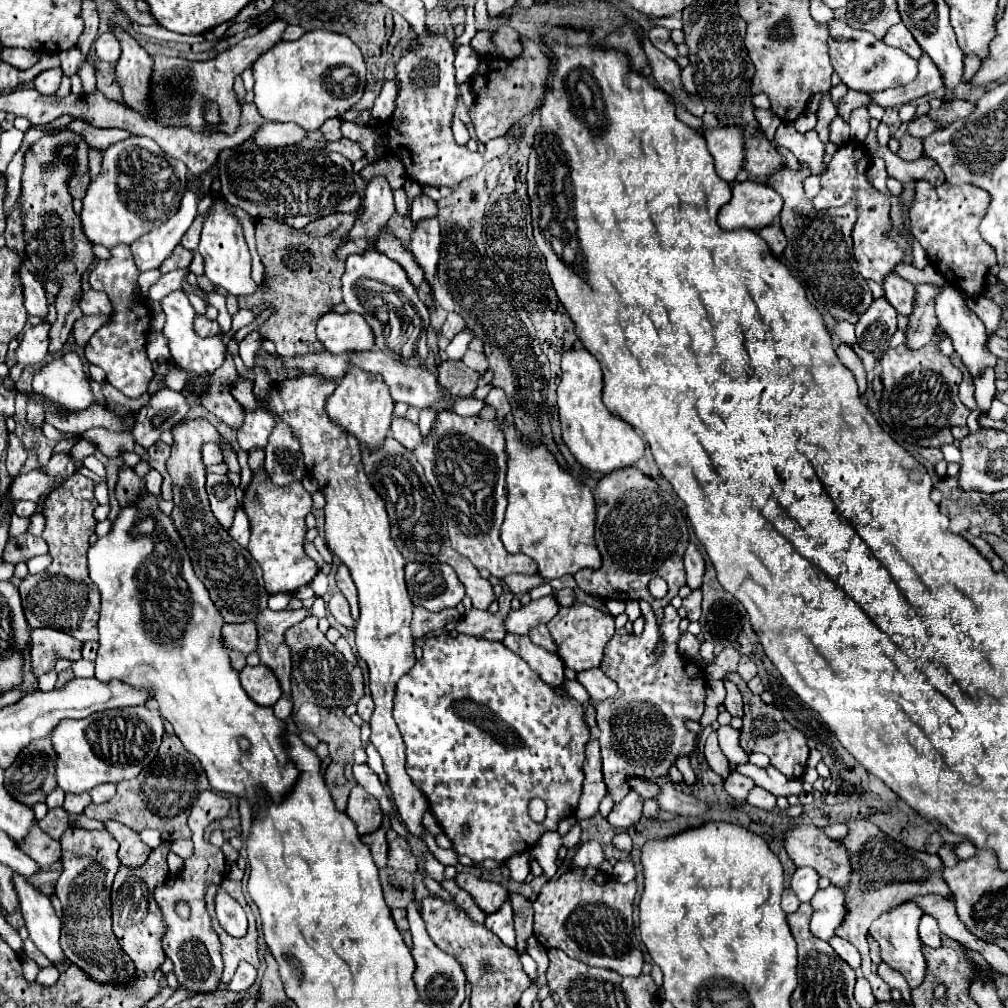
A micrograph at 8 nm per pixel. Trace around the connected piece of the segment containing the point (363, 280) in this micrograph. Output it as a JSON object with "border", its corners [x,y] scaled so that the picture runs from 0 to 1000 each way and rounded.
{"border":[[[371,244],[363,246],[359,252],[349,252],[343,258],[343,270],[339,274],[341,302],[347,310],[359,312],[369,323],[373,335],[371,347],[389,351],[401,361],[417,363],[425,353],[423,331],[427,323],[427,313],[423,302],[415,296],[413,286],[407,282],[403,268]]]}

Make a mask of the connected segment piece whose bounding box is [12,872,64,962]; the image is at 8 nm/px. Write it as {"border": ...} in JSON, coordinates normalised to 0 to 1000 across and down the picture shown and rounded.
{"border":[[[14,865],[14,881],[18,885],[22,909],[26,913],[26,921],[30,933],[44,944],[52,954],[62,954],[63,946],[60,940],[60,921],[62,915],[54,905],[50,889],[42,887],[36,879],[28,875],[28,871]]]}

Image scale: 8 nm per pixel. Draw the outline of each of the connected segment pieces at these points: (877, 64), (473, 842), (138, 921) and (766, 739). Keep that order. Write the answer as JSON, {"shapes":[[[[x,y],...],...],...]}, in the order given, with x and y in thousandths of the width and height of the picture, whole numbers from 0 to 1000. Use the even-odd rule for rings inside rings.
{"shapes":[[[[835,20],[823,22],[823,60],[827,65],[827,71],[835,77],[835,81],[851,91],[869,91],[869,89],[881,89],[889,85],[899,85],[911,75],[911,60],[903,58],[897,50],[877,44],[875,40],[869,40],[867,34],[861,34],[857,30],[845,30]]],[[[444,629],[425,633],[421,637],[421,651],[413,657],[413,661],[405,667],[405,671],[397,673],[397,677],[393,681],[391,714],[397,722],[397,728],[399,728],[401,738],[403,738],[403,766],[405,766],[407,774],[411,776],[411,780],[417,782],[421,786],[421,790],[425,792],[429,808],[433,810],[433,813],[435,813],[437,821],[440,823],[440,827],[450,835],[450,843],[454,847],[462,847],[470,855],[480,855],[480,853],[498,855],[508,845],[526,843],[530,839],[530,835],[536,831],[538,825],[552,823],[556,812],[569,808],[571,796],[573,796],[575,784],[577,784],[577,774],[579,774],[579,766],[577,766],[579,740],[585,734],[585,724],[579,716],[579,702],[577,702],[575,696],[571,696],[569,692],[560,688],[558,685],[548,685],[544,679],[540,679],[538,673],[516,651],[508,649],[508,645],[504,645],[498,637],[480,635],[480,633],[462,631],[462,629],[456,629],[454,633],[448,633]],[[528,792],[538,792],[542,796],[544,804],[542,804],[542,813],[538,817],[532,817],[524,810],[524,796]],[[460,817],[466,821],[464,829],[458,829],[458,819]]],[[[161,837],[155,843],[151,843],[149,851],[143,855],[143,859],[119,859],[113,879],[111,879],[111,917],[113,927],[117,931],[117,937],[121,942],[129,948],[137,964],[155,964],[165,952],[161,931],[167,925],[167,919],[161,911],[159,899],[153,893],[153,881],[165,877],[169,863],[165,857],[165,847],[169,845],[169,837]]],[[[724,667],[724,669],[720,669],[720,675],[726,675],[726,677],[734,683],[734,687],[736,687],[736,690],[738,690],[738,710],[736,710],[738,720],[736,720],[736,724],[734,724],[734,740],[736,740],[742,748],[744,748],[744,746],[756,746],[756,748],[760,748],[760,750],[764,752],[766,760],[768,760],[770,764],[774,764],[778,770],[790,772],[790,774],[796,772],[796,768],[798,768],[798,764],[800,764],[802,746],[804,746],[804,744],[802,744],[802,738],[800,738],[800,730],[798,730],[794,724],[786,722],[786,720],[778,714],[776,706],[774,706],[768,698],[758,698],[758,696],[754,694],[754,690],[746,688],[746,687],[742,685],[740,677],[734,673],[734,669]]]]}

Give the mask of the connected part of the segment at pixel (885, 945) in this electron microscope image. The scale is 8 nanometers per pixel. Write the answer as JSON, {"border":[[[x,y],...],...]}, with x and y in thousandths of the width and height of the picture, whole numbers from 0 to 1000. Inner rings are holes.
{"border":[[[899,893],[899,895],[885,899],[877,907],[873,907],[863,919],[863,927],[873,935],[875,952],[883,960],[891,962],[901,972],[903,980],[909,980],[915,974],[917,962],[919,962],[919,954],[915,948],[915,935],[911,931],[911,915],[913,915],[915,907],[917,907],[917,903],[913,899],[909,899],[907,893]]]}

